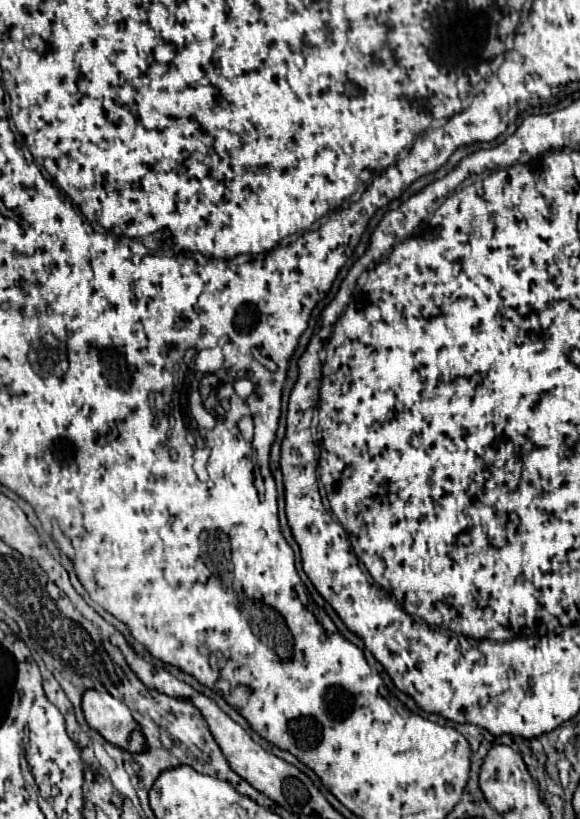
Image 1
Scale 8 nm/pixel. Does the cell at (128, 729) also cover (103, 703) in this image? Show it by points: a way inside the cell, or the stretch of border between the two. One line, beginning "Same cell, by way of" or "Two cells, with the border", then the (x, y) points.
Same cell, by way of (114, 717)

